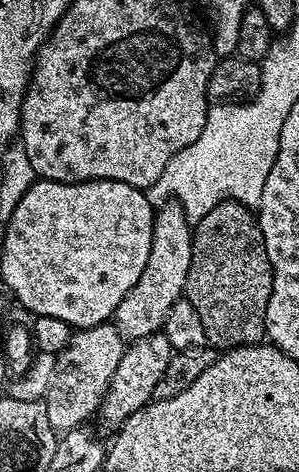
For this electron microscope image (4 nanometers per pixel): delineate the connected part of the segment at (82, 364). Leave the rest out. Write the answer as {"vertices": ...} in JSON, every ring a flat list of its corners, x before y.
{"vertices":[[110,321,72,333,67,346,56,357,53,380,45,399,49,424,55,431,80,429,91,417,96,417,109,380,113,380,113,372,117,372,117,364,121,364,124,349,125,339]]}

